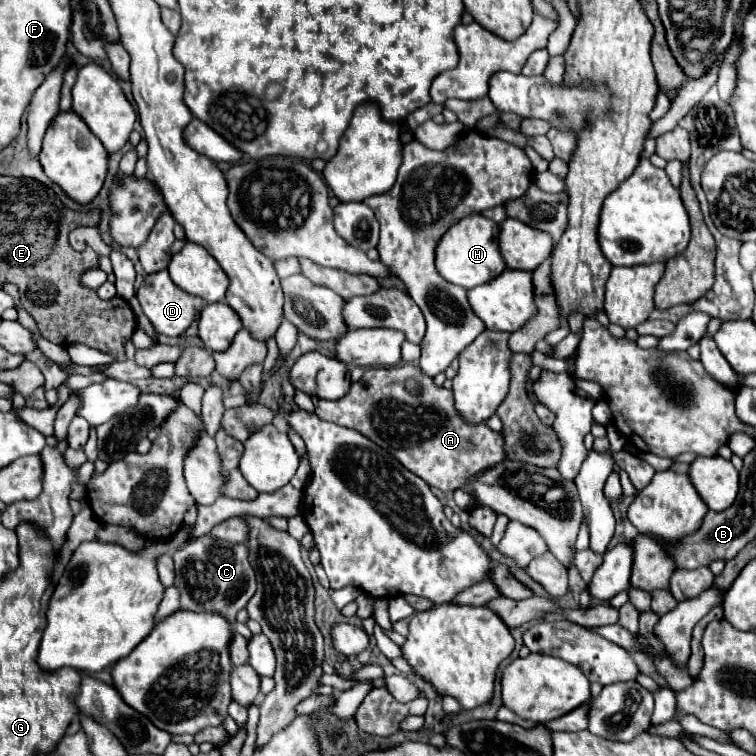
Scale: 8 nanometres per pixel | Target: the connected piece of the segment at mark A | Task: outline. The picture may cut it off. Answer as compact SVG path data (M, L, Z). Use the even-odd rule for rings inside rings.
M418 365L368 369L360 381L352 383L346 397L318 401L314 413L320 419L360 431L394 455L408 471L440 491L456 491L464 487L470 475L504 459L502 433L490 431L484 423L480 427L468 427L456 415L456 409L452 409L452 391L438 387ZM408 377L414 377L424 387L422 397L414 397L404 389Z

